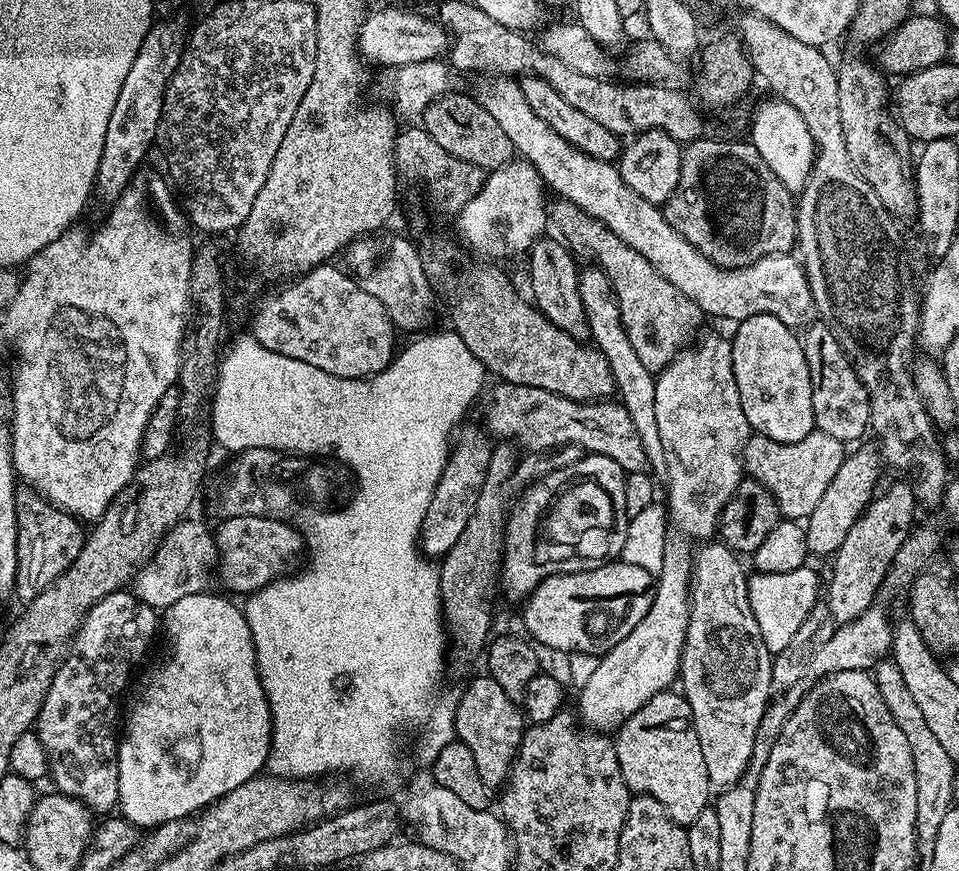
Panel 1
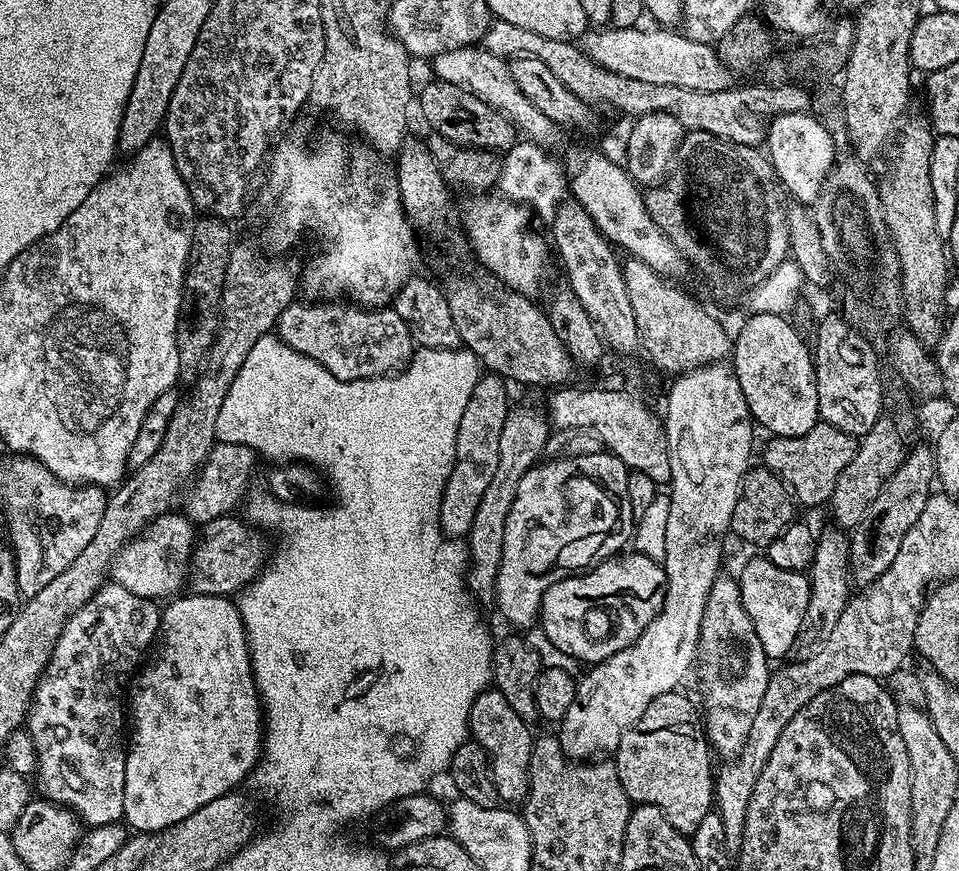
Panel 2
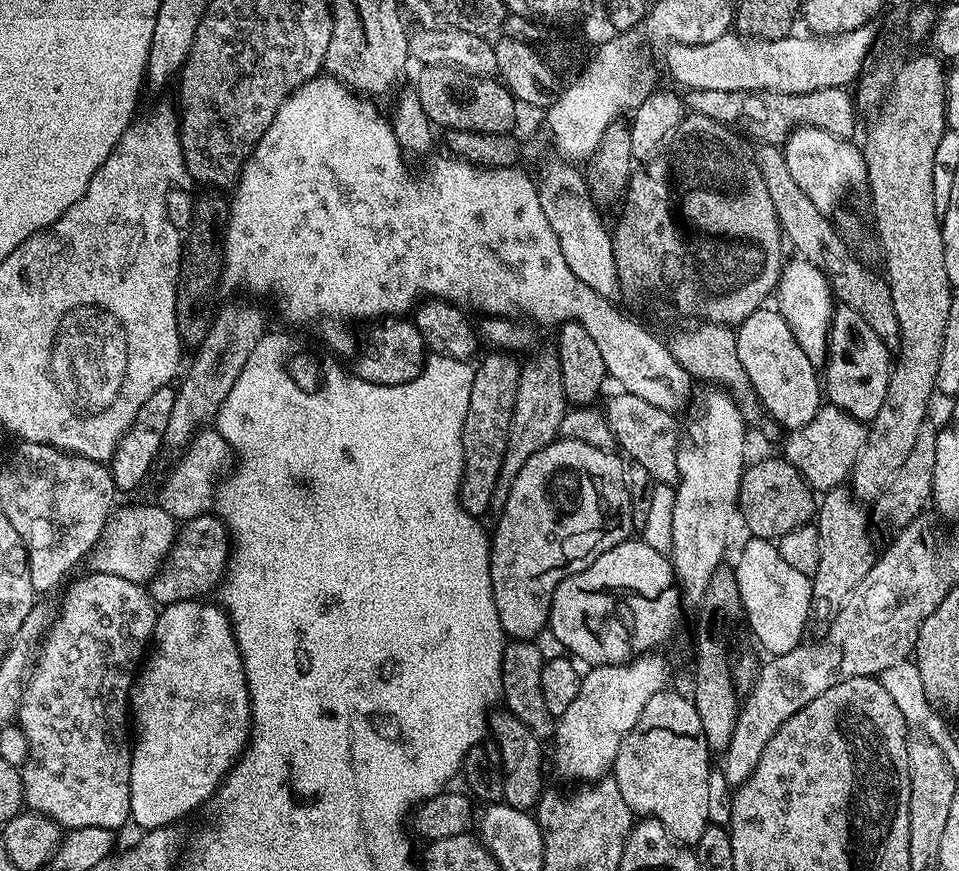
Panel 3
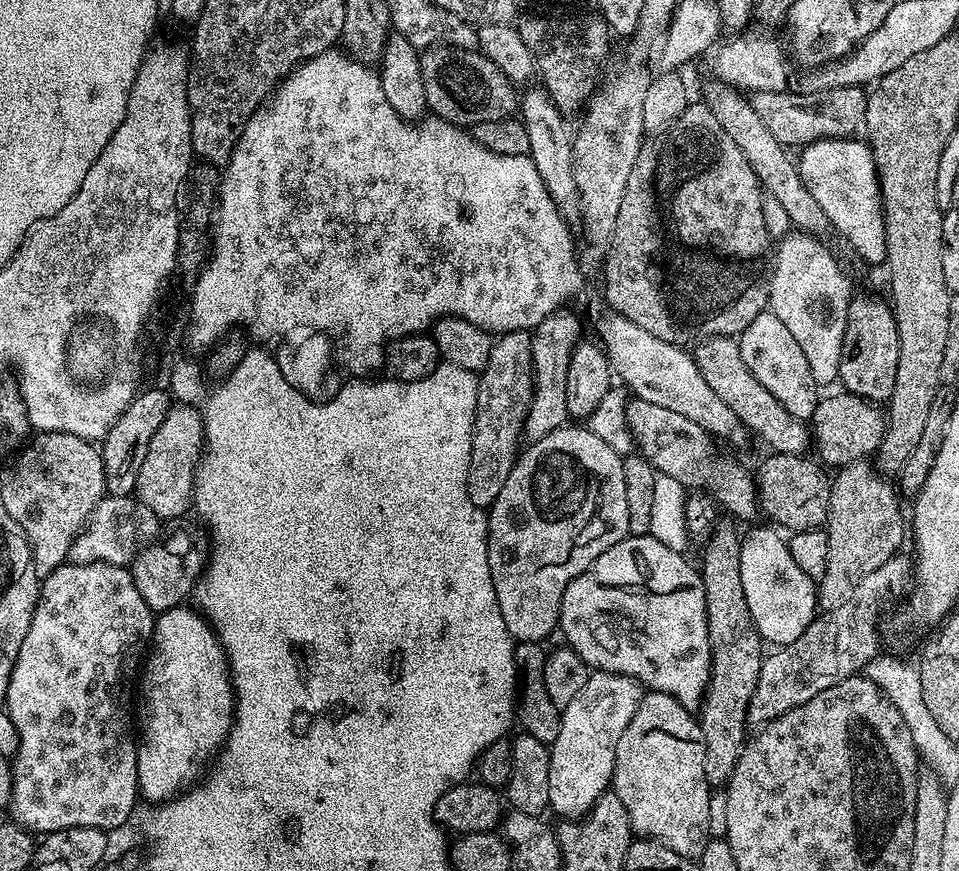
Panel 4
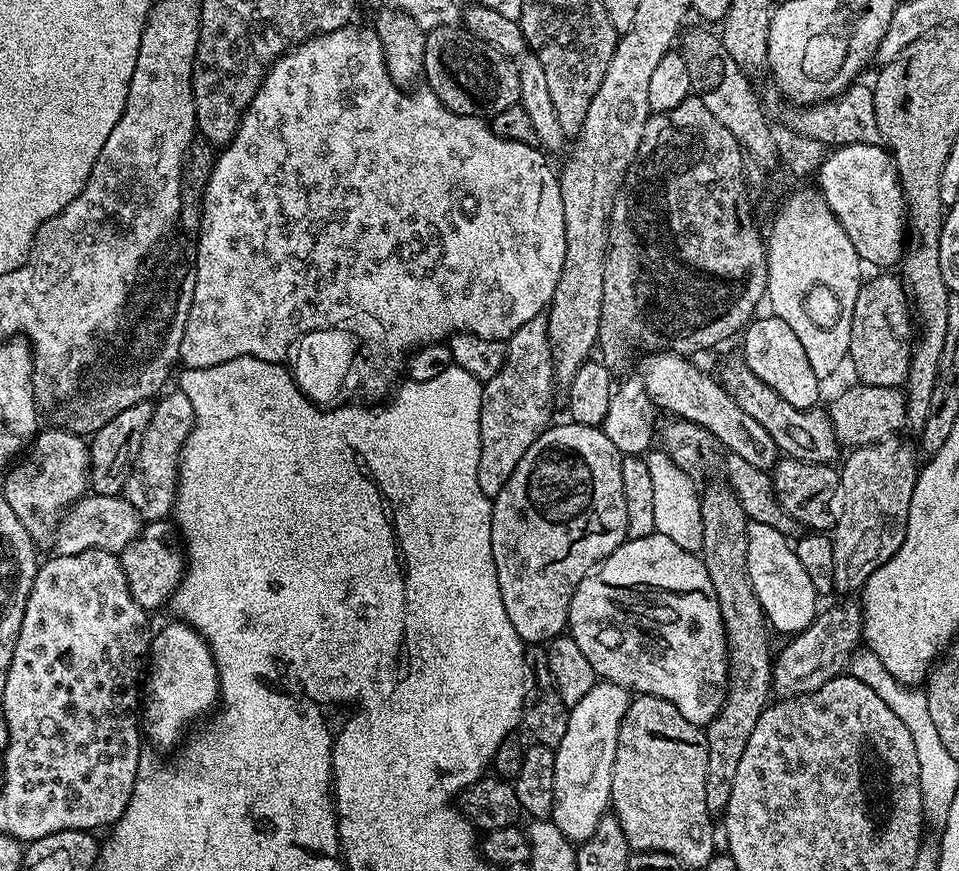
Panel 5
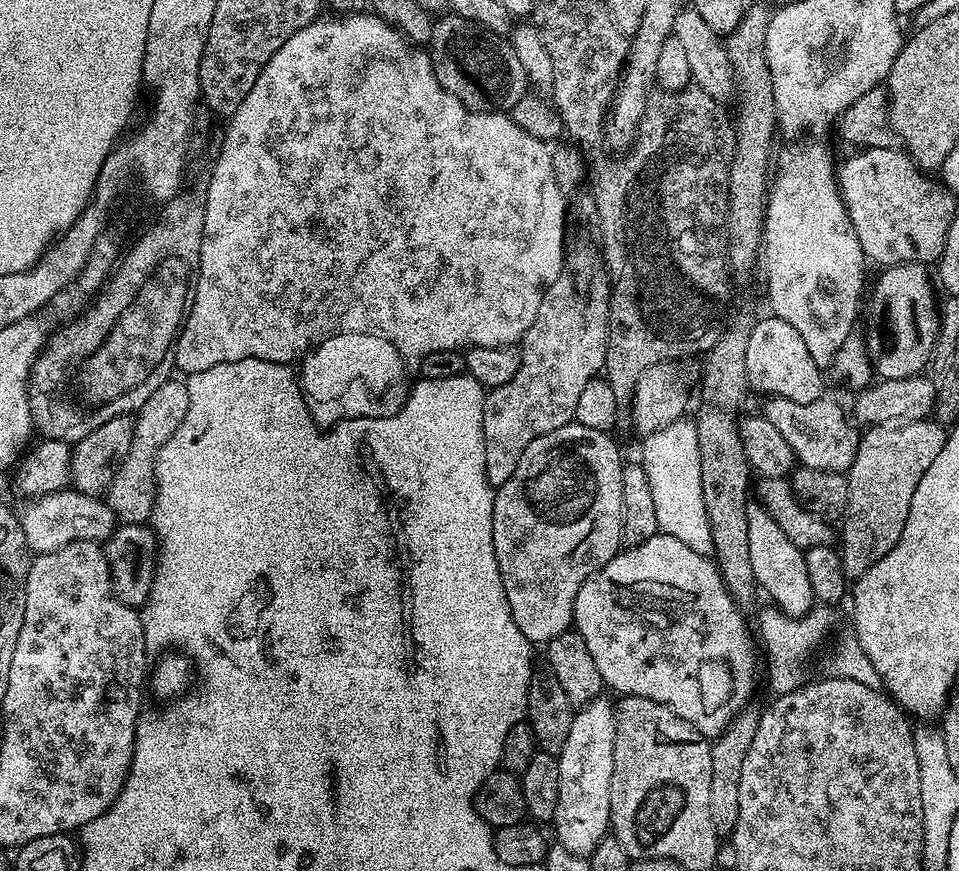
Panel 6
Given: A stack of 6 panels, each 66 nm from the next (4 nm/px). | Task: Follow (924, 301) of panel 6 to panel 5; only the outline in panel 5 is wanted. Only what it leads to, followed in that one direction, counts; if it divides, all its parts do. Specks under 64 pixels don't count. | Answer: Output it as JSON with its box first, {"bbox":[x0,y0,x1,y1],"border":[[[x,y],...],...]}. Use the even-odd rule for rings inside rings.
{"bbox":[848,274,914,388],"border":[[[876,274],[873,280],[865,279],[861,283],[850,322],[848,360],[859,383],[900,388],[908,378],[912,361],[913,345],[910,340],[908,344],[908,335],[911,332],[913,335],[914,328],[910,323],[910,297],[903,279],[896,274],[888,275],[892,274]]]}

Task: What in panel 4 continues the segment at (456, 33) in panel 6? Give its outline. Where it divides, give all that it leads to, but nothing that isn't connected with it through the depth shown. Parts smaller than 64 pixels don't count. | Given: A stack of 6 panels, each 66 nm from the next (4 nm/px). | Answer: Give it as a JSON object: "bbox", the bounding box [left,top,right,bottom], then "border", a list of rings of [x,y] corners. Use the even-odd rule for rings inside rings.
{"bbox":[420,46,517,126],"border":[[[451,46],[426,48],[420,57],[420,69],[426,86],[427,111],[451,124],[471,126],[507,120],[517,111],[517,85],[479,50]]]}

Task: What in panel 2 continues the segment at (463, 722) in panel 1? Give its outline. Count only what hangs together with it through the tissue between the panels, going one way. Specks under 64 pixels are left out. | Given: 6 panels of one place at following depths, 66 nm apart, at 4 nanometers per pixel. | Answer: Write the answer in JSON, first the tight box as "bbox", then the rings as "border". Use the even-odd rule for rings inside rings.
{"bbox":[468,686,534,801],"border":[[[495,686],[474,698],[474,706],[468,715],[468,731],[478,738],[478,743],[488,752],[492,761],[492,777],[501,801],[523,801],[528,794],[528,771],[532,757],[534,732],[531,732],[529,721],[518,718],[518,713]]]}

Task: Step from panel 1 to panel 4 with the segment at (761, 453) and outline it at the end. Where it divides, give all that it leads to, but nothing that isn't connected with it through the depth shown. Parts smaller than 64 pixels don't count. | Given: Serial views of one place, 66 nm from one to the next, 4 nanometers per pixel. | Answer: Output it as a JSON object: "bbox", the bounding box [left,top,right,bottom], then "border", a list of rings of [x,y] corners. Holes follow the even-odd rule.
{"bbox":[810,391,886,470],"border":[[[837,391],[837,396],[817,399],[816,409],[810,421],[810,436],[814,441],[814,452],[819,463],[824,466],[833,464],[833,469],[839,470],[845,464],[852,464],[855,460],[871,457],[884,440],[886,416],[880,412],[875,403],[863,400],[850,392]]]}

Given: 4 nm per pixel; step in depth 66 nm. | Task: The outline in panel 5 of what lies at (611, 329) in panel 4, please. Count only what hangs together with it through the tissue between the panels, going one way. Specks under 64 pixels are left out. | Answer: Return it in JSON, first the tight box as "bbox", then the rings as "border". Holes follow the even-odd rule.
{"bbox":[638,352,778,469],"border":[[[648,352],[641,362],[638,375],[645,384],[649,398],[657,409],[664,408],[672,418],[689,420],[714,434],[714,438],[728,449],[738,454],[738,458],[750,462],[750,466],[771,469],[778,459],[778,449],[774,438],[746,410],[726,394],[726,390],[715,379],[712,380],[700,368],[695,368],[691,359],[677,356],[675,352]]]}

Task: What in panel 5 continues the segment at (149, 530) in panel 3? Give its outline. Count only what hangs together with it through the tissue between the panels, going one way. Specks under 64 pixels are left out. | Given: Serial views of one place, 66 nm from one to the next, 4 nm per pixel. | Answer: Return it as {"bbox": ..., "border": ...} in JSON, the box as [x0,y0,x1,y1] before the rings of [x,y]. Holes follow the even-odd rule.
{"bbox":[50,494,142,556],"border":[[[86,494],[64,512],[55,530],[50,548],[57,556],[82,554],[82,550],[104,548],[119,554],[140,532],[142,521],[138,510],[123,495],[98,496]]]}

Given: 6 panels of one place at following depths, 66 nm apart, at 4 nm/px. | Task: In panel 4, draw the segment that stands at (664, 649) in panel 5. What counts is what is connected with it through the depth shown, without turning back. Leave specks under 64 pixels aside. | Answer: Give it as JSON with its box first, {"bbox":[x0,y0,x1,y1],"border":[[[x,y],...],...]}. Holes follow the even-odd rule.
{"bbox":[558,534,712,710],"border":[[[629,534],[625,536],[617,544],[610,546],[610,550],[601,554],[585,572],[578,574],[578,578],[574,578],[574,582],[570,582],[570,586],[566,586],[566,590],[562,594],[562,610],[560,611],[558,632],[559,635],[564,635],[563,643],[574,649],[588,663],[589,669],[628,676],[632,680],[637,680],[645,689],[670,694],[674,698],[678,698],[678,702],[682,702],[684,708],[696,710],[699,709],[704,694],[708,690],[708,679],[712,673],[712,643],[708,633],[704,583],[699,571],[694,567],[694,564],[692,568],[691,562],[686,557],[687,555],[684,552],[675,552],[670,550],[670,546],[662,546],[662,542],[658,542],[658,538],[654,538],[651,534],[646,536]]]}

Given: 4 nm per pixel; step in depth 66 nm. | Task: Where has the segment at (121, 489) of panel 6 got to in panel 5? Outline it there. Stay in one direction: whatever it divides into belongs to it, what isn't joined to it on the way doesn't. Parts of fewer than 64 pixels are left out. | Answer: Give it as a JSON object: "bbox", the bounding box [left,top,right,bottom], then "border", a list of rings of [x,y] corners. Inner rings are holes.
{"bbox":[122,390,196,522],"border":[[[179,390],[170,392],[155,401],[152,421],[146,430],[146,438],[142,438],[142,450],[138,450],[132,477],[128,479],[122,493],[124,499],[134,506],[134,510],[138,510],[144,522],[162,520],[173,515],[176,507],[176,481],[180,479],[180,451],[190,430],[196,427],[194,406],[190,406],[190,398],[186,398],[186,394]]]}

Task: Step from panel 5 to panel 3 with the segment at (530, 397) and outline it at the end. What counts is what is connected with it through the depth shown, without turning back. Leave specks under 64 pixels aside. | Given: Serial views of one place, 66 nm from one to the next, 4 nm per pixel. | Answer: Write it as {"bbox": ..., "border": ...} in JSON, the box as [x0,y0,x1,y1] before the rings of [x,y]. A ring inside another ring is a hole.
{"bbox":[460,350,521,517],"border":[[[492,350],[487,353],[481,364],[475,365],[474,386],[470,386],[470,406],[466,406],[466,422],[462,426],[462,450],[464,451],[464,469],[462,470],[462,482],[460,483],[460,505],[471,516],[483,517],[484,511],[492,508],[492,495],[494,486],[500,477],[502,470],[502,458],[506,454],[506,442],[510,434],[510,418],[514,414],[514,402],[516,391],[520,381],[521,365],[516,364],[515,355]]]}

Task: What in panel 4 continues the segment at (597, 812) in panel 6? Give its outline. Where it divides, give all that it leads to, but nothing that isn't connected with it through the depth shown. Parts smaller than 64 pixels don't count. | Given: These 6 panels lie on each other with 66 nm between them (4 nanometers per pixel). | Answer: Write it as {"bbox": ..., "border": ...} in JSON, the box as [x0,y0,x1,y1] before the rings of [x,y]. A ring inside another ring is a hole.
{"bbox":[549,671,642,820],"border":[[[593,671],[588,677],[586,686],[576,695],[570,706],[562,709],[558,738],[550,746],[550,802],[549,809],[557,812],[564,820],[578,820],[587,814],[598,802],[600,795],[609,791],[612,783],[612,771],[618,750],[618,738],[622,738],[622,730],[630,726],[630,718],[634,718],[634,710],[638,710],[642,686],[622,674]]]}

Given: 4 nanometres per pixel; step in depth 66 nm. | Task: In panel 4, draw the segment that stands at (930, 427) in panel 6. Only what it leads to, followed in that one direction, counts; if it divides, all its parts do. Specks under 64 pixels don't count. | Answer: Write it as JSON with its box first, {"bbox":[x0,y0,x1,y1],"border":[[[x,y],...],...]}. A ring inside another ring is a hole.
{"bbox":[818,459,906,610],"border":[[[867,459],[855,460],[852,464],[845,464],[835,473],[831,481],[832,493],[828,507],[828,522],[826,531],[826,574],[818,582],[818,604],[821,609],[827,610],[834,606],[842,606],[846,601],[853,599],[858,590],[858,582],[866,578],[866,574],[874,574],[878,566],[882,566],[901,551],[906,540],[906,512],[900,509],[901,493],[891,479],[885,478]]]}

